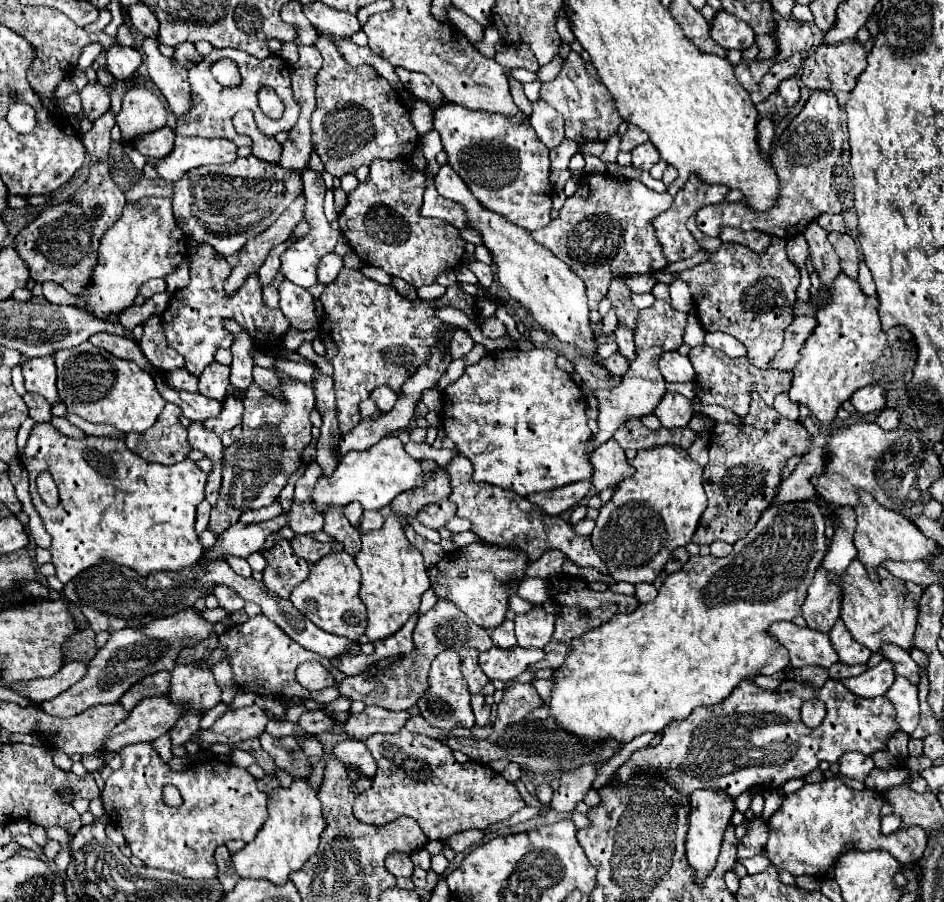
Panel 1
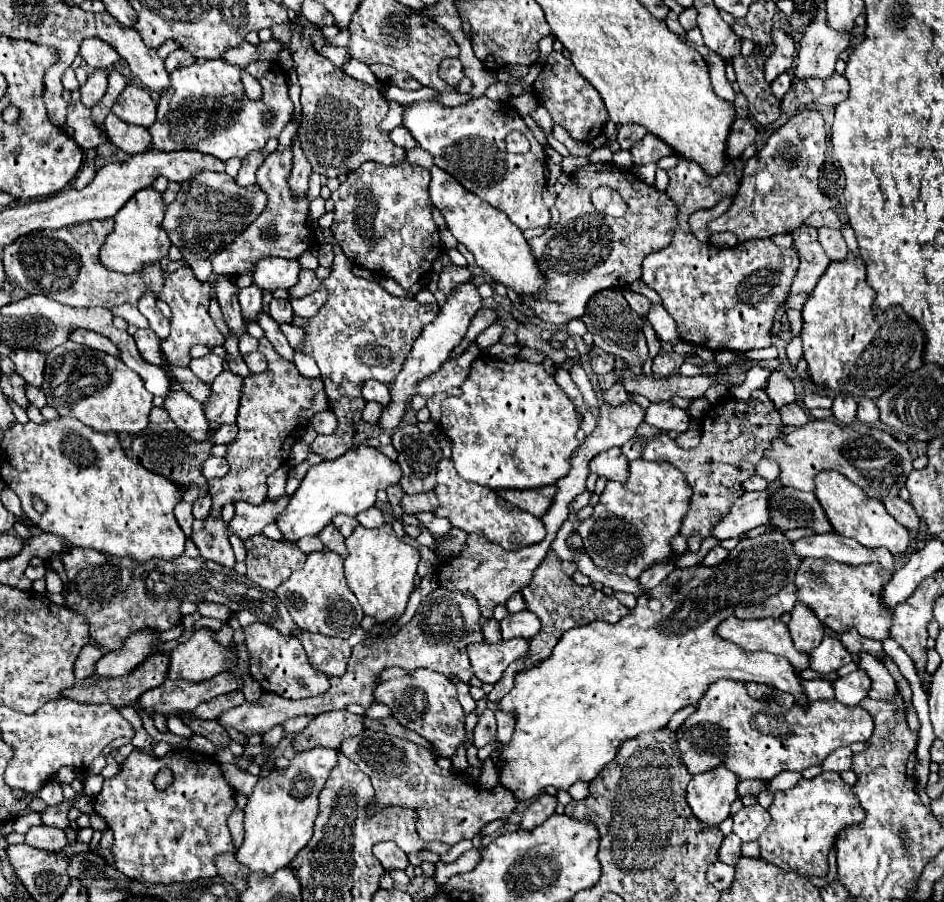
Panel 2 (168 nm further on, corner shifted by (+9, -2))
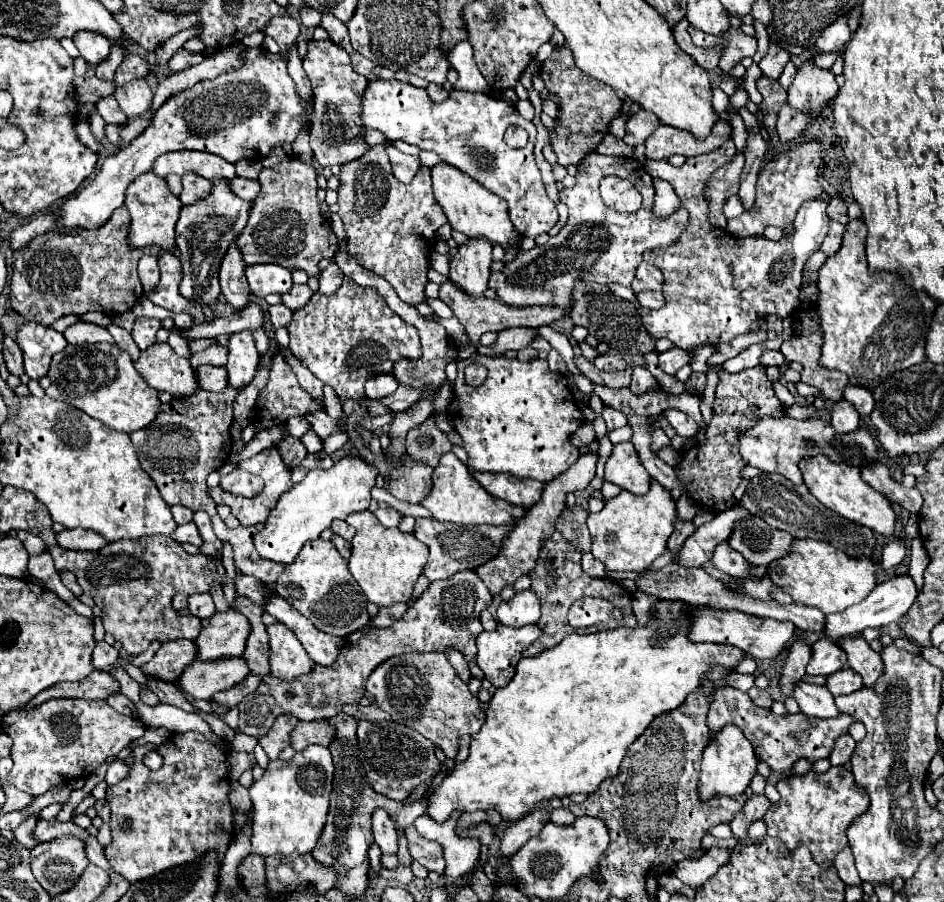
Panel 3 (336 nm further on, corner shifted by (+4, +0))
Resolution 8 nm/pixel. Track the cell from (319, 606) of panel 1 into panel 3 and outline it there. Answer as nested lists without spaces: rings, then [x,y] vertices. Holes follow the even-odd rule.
[[[318,538],[306,544],[296,560],[278,576],[274,590],[302,612],[302,616],[310,618],[318,630],[332,636],[350,636],[370,620],[366,612],[366,594],[350,574],[346,560],[334,548],[332,540]]]

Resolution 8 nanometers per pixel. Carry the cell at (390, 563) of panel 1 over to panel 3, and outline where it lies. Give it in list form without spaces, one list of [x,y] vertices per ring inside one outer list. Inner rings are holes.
[[[370,510],[354,512],[346,516],[346,522],[356,528],[356,536],[352,540],[352,558],[348,566],[368,600],[378,606],[408,602],[412,588],[428,560],[428,548],[416,540],[414,534],[404,534],[398,528],[386,528],[378,524],[378,518]]]

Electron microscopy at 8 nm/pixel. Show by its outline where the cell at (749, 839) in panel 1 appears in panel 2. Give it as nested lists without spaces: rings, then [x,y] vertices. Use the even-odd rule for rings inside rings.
[[[759,804],[745,806],[733,816],[733,832],[741,838],[741,842],[753,842],[763,834],[769,822],[771,816],[765,808],[761,808]]]

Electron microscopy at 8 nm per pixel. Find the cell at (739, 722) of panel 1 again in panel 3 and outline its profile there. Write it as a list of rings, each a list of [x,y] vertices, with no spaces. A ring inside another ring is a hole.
[[[720,688],[714,696],[714,702],[708,712],[708,726],[712,734],[716,734],[722,726],[726,724],[736,724],[742,728],[742,732],[748,736],[748,740],[754,746],[754,752],[760,760],[764,760],[774,772],[784,772],[790,770],[792,764],[798,758],[808,758],[810,762],[816,762],[820,758],[828,758],[834,742],[838,736],[848,732],[848,726],[854,722],[852,716],[840,714],[836,718],[810,718],[804,714],[788,714],[784,718],[776,716],[772,710],[758,708],[752,704],[746,692],[740,692],[736,688]]]

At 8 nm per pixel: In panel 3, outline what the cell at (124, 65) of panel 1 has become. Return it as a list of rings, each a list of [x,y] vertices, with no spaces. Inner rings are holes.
[[[82,30],[72,40],[74,40],[76,48],[80,50],[80,56],[92,66],[100,64],[110,54],[110,40],[98,32]]]

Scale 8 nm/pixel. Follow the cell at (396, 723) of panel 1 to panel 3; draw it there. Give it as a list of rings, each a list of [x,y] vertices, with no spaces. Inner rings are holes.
[[[318,720],[318,722],[300,722],[292,734],[290,734],[290,744],[294,750],[304,750],[310,744],[320,744],[320,746],[328,746],[334,738],[334,728],[326,722],[326,720]]]

